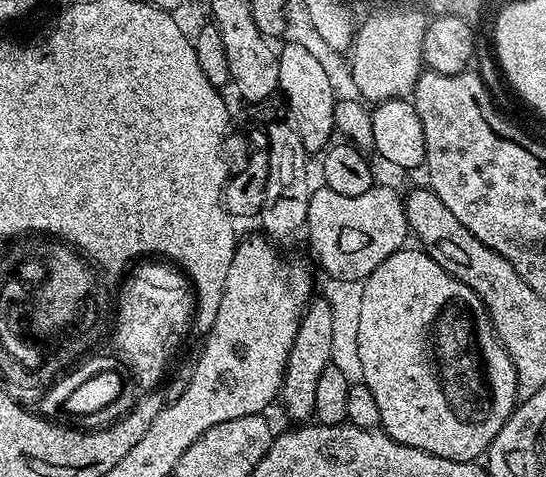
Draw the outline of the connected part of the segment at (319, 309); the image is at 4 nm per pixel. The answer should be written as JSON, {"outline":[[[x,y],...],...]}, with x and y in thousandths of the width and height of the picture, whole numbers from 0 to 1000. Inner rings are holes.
{"outline":[[[571,625],[555,648],[555,662],[544,681],[544,706],[537,706],[537,732],[526,751],[526,771],[518,784],[515,845],[526,870],[540,883],[562,883],[571,876],[581,841],[581,797],[588,782],[608,767],[606,742],[614,736],[614,652],[599,627]]]}

